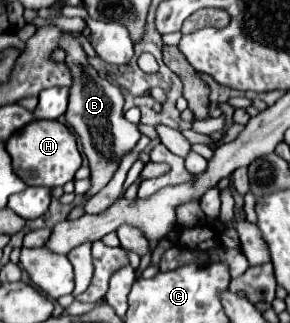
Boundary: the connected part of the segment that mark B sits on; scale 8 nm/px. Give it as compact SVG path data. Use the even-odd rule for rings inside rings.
M62 32L60 36L60 44L58 48L62 48L66 52L66 60L64 64L70 70L72 76L72 86L70 86L70 100L68 100L68 110L66 110L66 122L68 126L76 132L76 136L82 142L82 152L88 158L90 164L90 190L84 194L84 200L80 206L72 208L72 212L68 214L68 220L76 220L80 216L84 216L82 206L94 196L98 194L114 176L114 172L120 166L120 160L124 154L132 152L134 146L140 140L140 130L136 124L128 122L124 118L124 96L122 90L118 86L114 86L112 82L108 82L106 78L102 78L88 62L88 56L80 44L80 40L74 36L74 32Z

